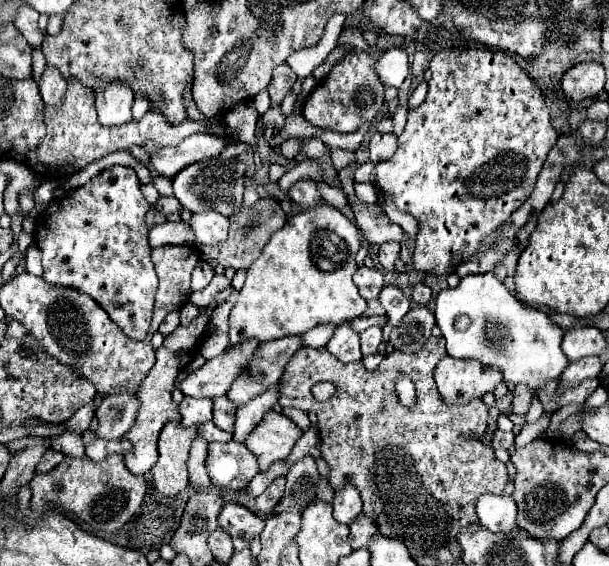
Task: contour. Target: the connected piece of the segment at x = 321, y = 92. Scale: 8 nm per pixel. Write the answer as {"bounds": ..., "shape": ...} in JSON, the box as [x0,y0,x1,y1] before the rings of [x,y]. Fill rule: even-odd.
{"bounds":[302,52,384,132],"shape":[[[348,52],[306,98],[302,106],[304,118],[316,128],[332,132],[354,132],[364,122],[372,122],[384,104],[384,84],[376,76],[374,64],[376,58],[366,52]]]}

